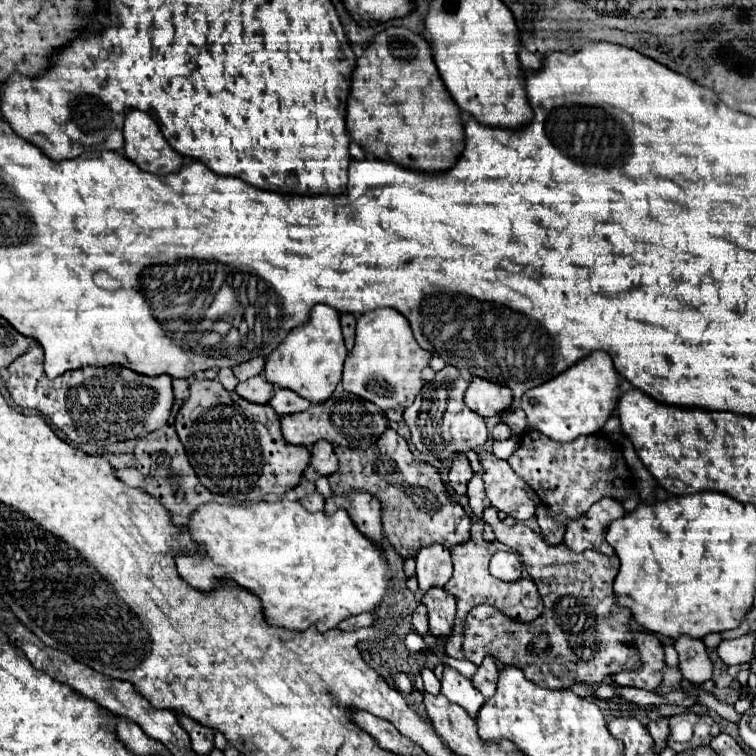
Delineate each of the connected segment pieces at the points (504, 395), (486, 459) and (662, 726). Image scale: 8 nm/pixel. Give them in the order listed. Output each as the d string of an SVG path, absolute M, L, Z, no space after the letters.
M473 377L471 385L465 391L465 405L481 417L491 417L507 409L513 401L509 387L491 383L481 377Z
M477 451L483 467L485 491L493 507L515 519L529 519L535 513L535 491L521 479L507 461L497 459L491 451Z
M659 717L657 721L651 721L647 725L647 731L653 737L655 751L659 753L665 747L665 741L667 741L667 735L669 735L669 717Z

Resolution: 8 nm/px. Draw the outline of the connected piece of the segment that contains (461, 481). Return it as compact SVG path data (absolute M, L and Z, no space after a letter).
M455 455L451 471L449 471L449 485L455 489L455 493L459 493L459 495L467 493L467 483L469 483L471 475L473 475L473 469L471 469L467 457Z

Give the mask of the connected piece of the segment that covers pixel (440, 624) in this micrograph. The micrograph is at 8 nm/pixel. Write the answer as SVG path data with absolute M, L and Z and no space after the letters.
M431 587L425 591L421 603L427 607L431 635L451 635L451 623L455 619L455 597L449 595L443 587Z

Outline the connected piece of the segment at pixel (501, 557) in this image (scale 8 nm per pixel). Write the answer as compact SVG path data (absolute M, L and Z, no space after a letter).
M499 549L489 563L489 571L493 577L497 579L505 579L505 581L515 581L521 577L521 561L517 557L517 553L507 551L507 549Z

